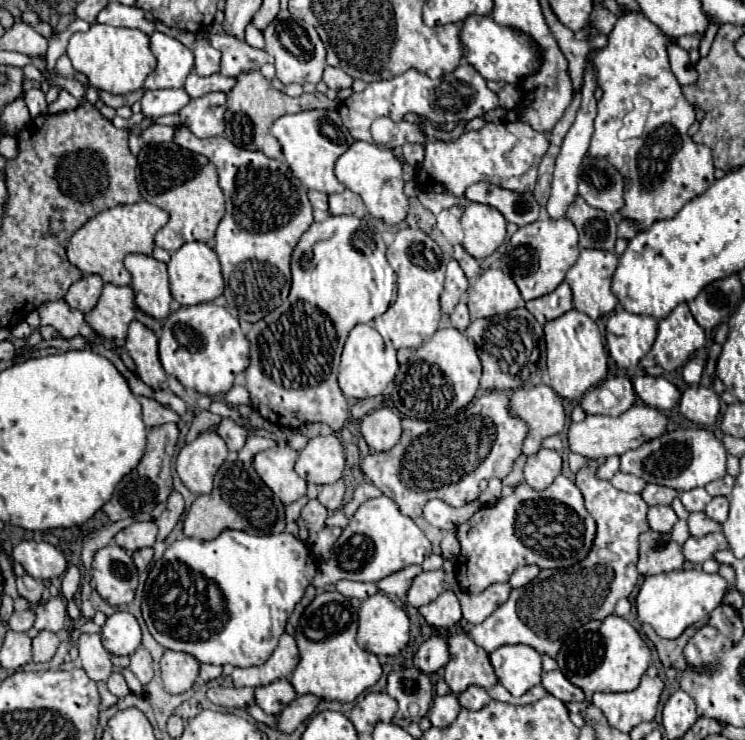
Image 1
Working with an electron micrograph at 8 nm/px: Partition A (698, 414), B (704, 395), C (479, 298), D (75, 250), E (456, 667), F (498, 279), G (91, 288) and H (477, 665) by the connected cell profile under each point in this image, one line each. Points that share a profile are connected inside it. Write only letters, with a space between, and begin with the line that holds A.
A B
C F
D
E H
G

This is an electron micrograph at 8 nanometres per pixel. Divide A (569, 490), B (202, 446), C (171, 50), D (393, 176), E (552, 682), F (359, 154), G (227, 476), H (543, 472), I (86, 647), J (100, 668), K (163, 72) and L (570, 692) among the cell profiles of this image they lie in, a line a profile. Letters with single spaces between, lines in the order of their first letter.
A
B
C K
D F
E L
G
H
I J

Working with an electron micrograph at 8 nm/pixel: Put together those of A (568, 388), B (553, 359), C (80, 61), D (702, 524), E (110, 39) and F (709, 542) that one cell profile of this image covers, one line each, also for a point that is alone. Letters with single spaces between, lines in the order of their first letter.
A B
C E
D
F

